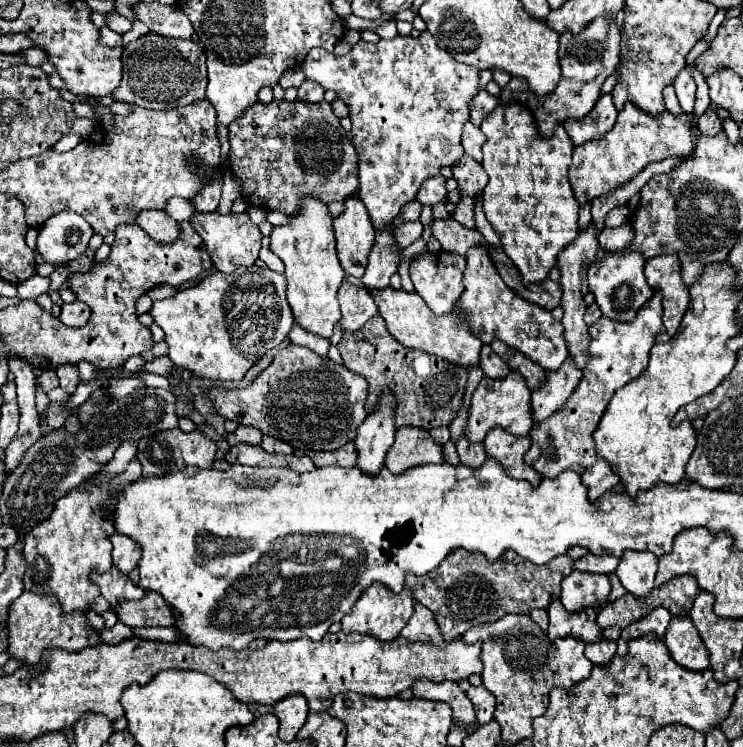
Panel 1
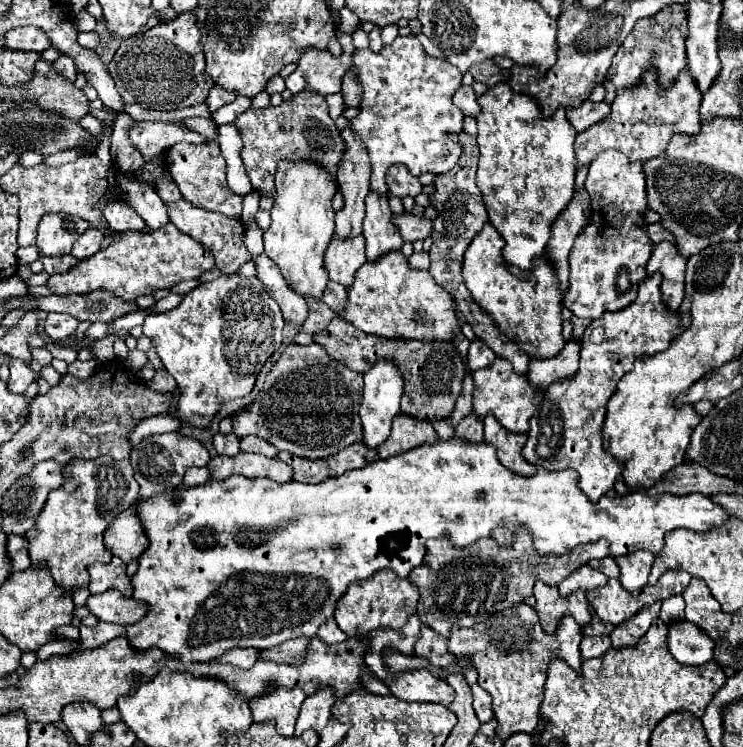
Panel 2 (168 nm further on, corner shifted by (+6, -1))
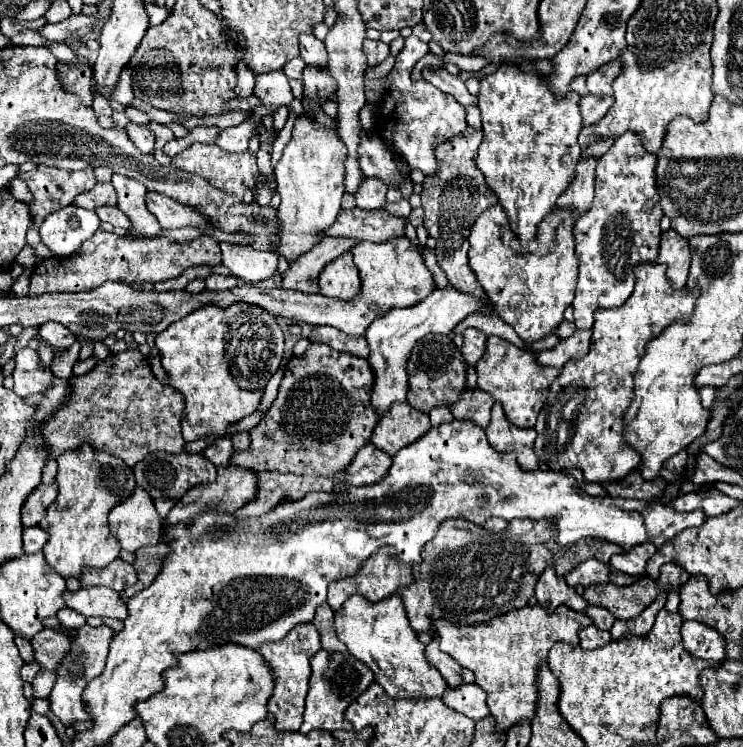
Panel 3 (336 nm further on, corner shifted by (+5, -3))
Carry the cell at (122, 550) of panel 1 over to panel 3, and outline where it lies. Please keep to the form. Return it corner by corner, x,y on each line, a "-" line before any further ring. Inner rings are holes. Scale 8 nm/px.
136,486
136,490
110,512
110,530
118,538
122,550
128,552
156,544
162,536
162,518
150,494

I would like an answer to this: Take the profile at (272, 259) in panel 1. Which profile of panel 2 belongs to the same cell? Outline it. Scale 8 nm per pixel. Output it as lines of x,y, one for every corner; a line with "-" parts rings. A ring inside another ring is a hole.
251,222
249,226
245,226
245,246
249,248
249,252
251,252
251,256
253,257
263,254
264,246
261,234
263,234
263,230
255,222

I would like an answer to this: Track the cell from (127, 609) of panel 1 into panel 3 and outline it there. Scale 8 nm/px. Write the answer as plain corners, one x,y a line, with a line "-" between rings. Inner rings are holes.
104,586
80,588
76,592
66,590
62,598
68,608
80,612
82,616
110,616
116,620
126,618
126,604
122,602
120,594

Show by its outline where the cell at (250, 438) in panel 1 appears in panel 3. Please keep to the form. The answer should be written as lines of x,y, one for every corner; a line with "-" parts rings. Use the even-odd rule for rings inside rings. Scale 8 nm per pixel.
220,438
220,440
214,440
208,448
204,448
202,454
214,466
228,466
230,464
230,456
234,454
234,446
232,446
230,438

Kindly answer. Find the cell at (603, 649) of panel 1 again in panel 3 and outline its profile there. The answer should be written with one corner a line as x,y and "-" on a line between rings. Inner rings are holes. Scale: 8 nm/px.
594,624
586,626
580,630
580,646
586,648
586,650
594,650
594,648
600,648
604,644
608,644
612,638
610,638
610,632
606,630
600,630
596,628

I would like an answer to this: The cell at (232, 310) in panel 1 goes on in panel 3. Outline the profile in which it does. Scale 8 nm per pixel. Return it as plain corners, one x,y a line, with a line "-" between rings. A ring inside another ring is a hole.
204,306
202,310
194,310
194,314
170,324
162,334
158,334
156,346
160,350
162,368
168,374
170,386
174,386
184,396
186,408
182,416
182,434
186,442
208,436
222,438
228,434
232,424
256,412
264,396
266,382
278,370
284,356
284,338
276,318
270,318
270,314
258,310
256,306
230,306
230,310

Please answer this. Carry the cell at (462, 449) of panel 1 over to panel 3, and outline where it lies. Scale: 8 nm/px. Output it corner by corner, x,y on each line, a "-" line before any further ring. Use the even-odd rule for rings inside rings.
466,388
454,406
450,406
454,418
460,420
472,420
478,426
486,428
490,422
490,410
492,410
494,398
480,388

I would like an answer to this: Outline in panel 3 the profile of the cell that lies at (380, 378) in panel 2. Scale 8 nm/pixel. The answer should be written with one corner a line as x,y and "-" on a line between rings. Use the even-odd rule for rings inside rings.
454,286
446,288
434,288
422,302
410,308
394,308
390,314
384,314
376,318
368,330
366,330
366,340
370,346
370,356
368,362
374,370
376,384
372,390
372,406
376,408
378,414
384,414
394,402
404,402
408,394
408,374
406,374
406,362
410,356
410,350
414,344
428,332
440,332
440,334
450,334
452,328
464,320
468,314
474,314
478,310
494,310
494,304
488,298
476,298
472,294
466,294

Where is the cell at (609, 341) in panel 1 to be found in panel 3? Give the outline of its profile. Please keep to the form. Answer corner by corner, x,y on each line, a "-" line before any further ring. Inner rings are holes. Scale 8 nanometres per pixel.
640,262
634,268
636,274
636,288
632,296
618,306
616,310
598,310
596,322
592,328
592,342
590,350
586,356
580,360
570,360
562,368
560,376
552,382
548,402
540,410
538,422
536,422
536,432
538,438
534,442
534,450
540,456
542,462
550,466
550,470
570,470
578,468
584,472
586,482
608,482
608,480
618,480
624,478
628,472
636,470
640,466
640,454
630,448
624,440
624,414
630,408
630,402
634,398
634,378
632,374
636,372
636,366
640,358
644,356
646,344
656,338
670,322
676,320
690,320
694,312
694,304
698,300
698,290
674,290
666,278
666,266
656,264
656,262

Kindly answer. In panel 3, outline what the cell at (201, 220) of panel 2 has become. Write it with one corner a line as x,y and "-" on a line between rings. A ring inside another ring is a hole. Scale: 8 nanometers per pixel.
146,192
146,206
148,210
158,218
162,228
184,228
184,226
210,226
202,214
196,210
190,210
190,206
182,206
180,202
174,202
172,198
166,198
158,192

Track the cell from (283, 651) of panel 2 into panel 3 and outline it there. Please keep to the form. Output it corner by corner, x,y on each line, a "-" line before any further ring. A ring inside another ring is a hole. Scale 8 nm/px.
312,622
294,626
280,642
266,642
258,648
258,652
266,658
266,662
274,670
274,694
268,702
268,712
276,718
278,730
300,730
302,714
304,714
304,700
308,694
308,680
310,680
310,658
320,650
320,636

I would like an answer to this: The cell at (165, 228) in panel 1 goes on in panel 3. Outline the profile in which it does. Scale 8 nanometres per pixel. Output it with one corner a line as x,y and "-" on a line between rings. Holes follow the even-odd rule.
100,206
100,208
96,208
96,214
98,214
100,222
110,222
112,226
130,230
130,220
126,218
126,214
122,214
122,210
118,206

